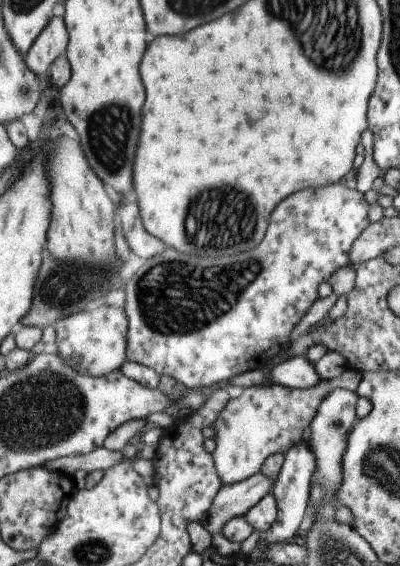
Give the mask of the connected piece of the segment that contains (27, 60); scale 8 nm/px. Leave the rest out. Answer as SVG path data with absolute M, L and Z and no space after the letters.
M52 17L23 55L25 66L33 73L46 75L49 65L67 46L67 31L62 18Z

